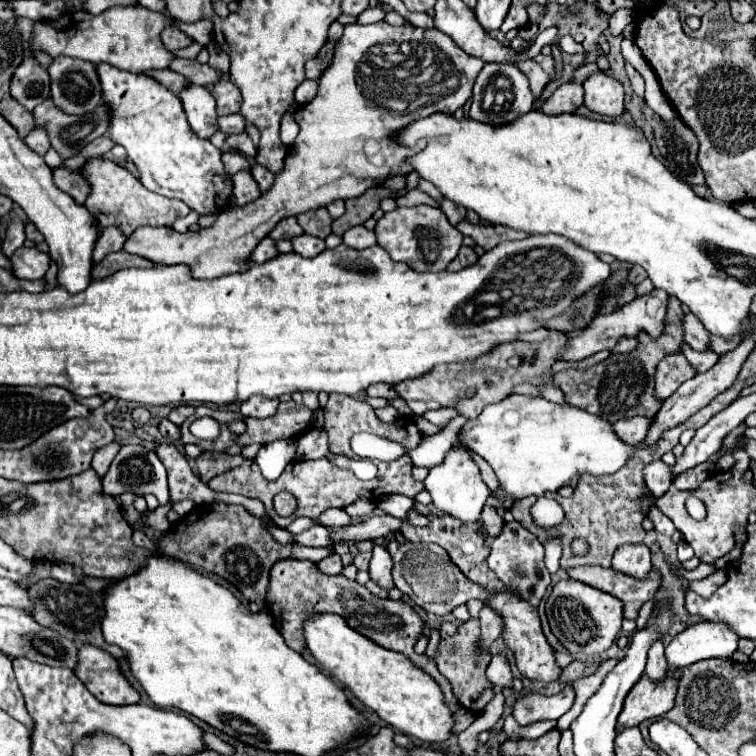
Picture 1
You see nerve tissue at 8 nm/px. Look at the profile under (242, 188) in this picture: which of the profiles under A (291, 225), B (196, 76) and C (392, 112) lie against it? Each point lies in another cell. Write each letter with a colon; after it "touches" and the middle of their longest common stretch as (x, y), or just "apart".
A: apart
B: apart
C: touches (249, 202)

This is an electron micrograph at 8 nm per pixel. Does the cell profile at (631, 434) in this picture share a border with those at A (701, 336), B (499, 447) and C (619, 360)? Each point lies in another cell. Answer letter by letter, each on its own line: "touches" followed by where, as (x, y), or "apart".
A: apart
B: touches (621, 439)
C: touches (632, 417)

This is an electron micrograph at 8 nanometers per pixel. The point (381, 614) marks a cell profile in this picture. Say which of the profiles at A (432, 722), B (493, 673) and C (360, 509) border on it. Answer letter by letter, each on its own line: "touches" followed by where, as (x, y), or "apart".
A: touches (351, 629)
B: apart
C: apart

